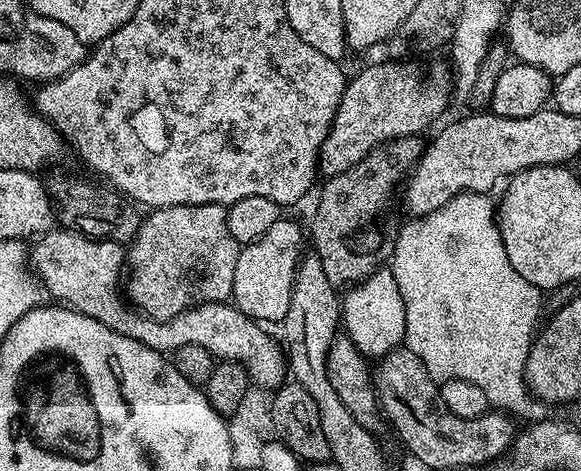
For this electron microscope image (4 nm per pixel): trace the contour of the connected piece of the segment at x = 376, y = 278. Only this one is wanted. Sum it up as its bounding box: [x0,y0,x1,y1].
[341,267,405,358]

